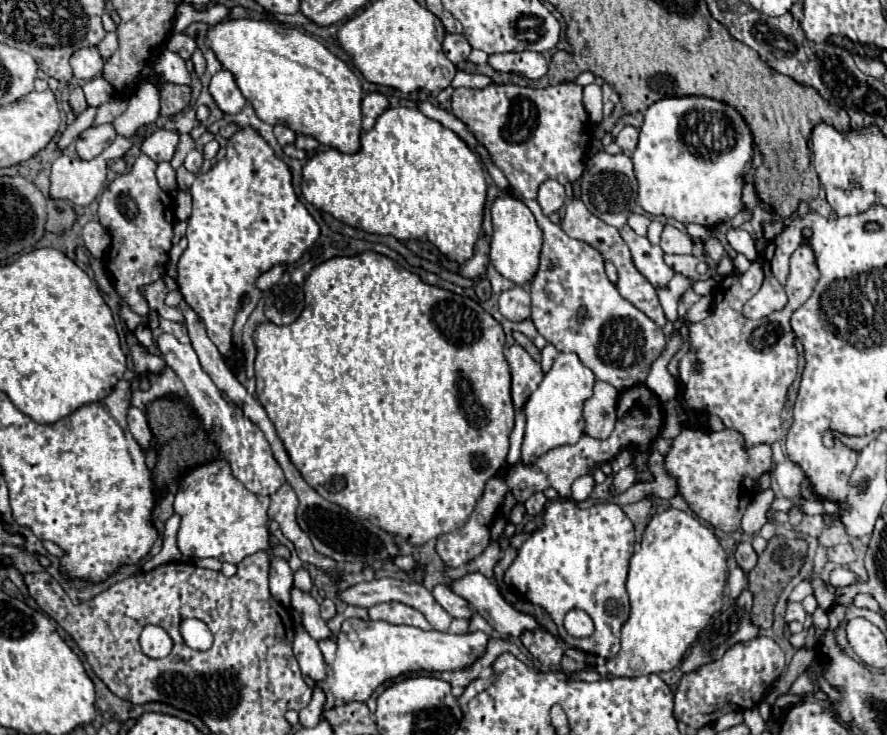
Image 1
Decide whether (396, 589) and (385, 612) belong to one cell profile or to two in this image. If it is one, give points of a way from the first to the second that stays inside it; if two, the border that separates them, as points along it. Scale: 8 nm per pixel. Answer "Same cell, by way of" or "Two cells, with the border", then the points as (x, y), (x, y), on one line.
Two cells, with the border (368, 609), (376, 604), (388, 602), (406, 604), (406, 606), (411, 606), (422, 612), (426, 620), (432, 625), (432, 629)

